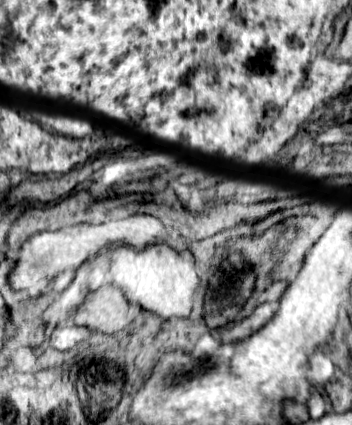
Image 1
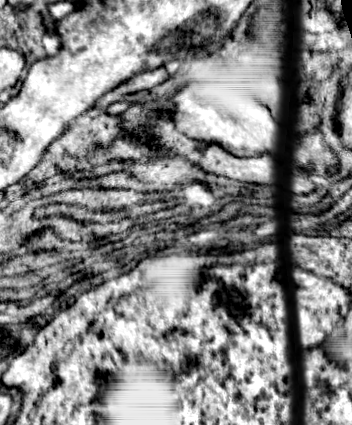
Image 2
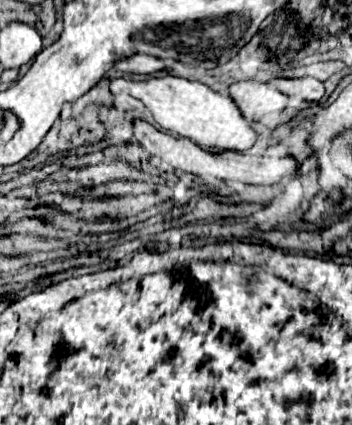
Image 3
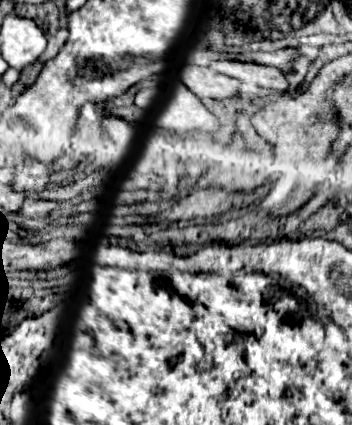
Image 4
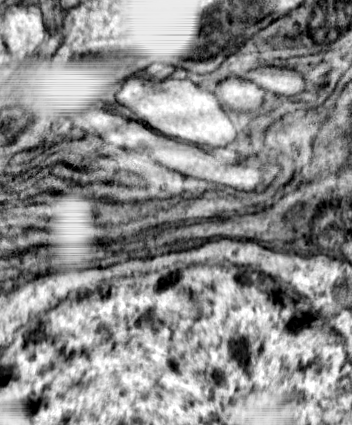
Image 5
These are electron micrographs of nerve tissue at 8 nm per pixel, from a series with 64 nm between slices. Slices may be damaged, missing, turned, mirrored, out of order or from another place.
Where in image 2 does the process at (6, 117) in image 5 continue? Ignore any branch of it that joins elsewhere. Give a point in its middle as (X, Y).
(132, 28)

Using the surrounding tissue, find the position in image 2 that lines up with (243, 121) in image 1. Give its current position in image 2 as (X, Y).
(121, 328)

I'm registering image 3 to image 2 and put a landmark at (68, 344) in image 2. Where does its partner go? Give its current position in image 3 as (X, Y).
(38, 323)

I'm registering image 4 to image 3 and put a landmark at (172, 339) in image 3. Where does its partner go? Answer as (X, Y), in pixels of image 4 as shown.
(170, 345)

